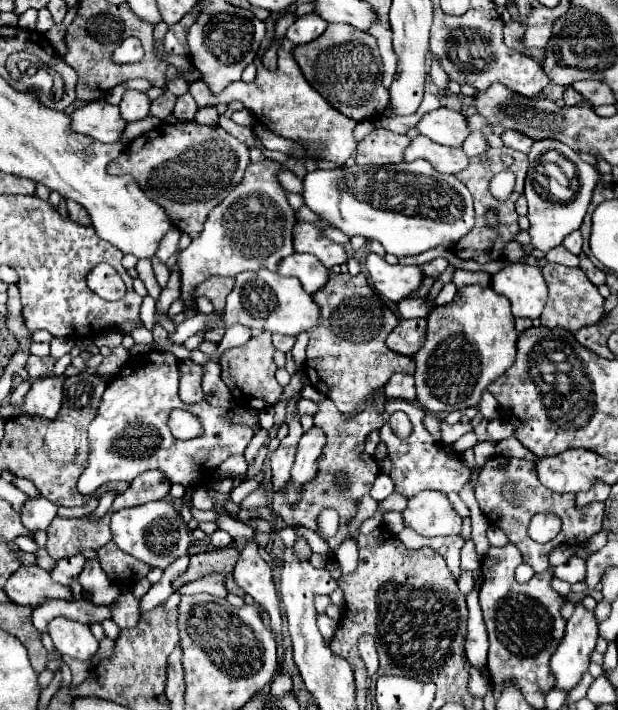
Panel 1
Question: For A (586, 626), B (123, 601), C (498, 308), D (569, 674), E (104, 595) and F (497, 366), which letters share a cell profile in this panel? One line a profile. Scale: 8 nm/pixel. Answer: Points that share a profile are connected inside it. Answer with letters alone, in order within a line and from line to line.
A D
B
C F
E

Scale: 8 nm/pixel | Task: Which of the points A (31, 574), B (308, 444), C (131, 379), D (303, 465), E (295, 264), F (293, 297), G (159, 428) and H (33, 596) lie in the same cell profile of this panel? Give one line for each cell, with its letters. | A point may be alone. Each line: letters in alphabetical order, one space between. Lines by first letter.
A H
B D
C G
E
F

